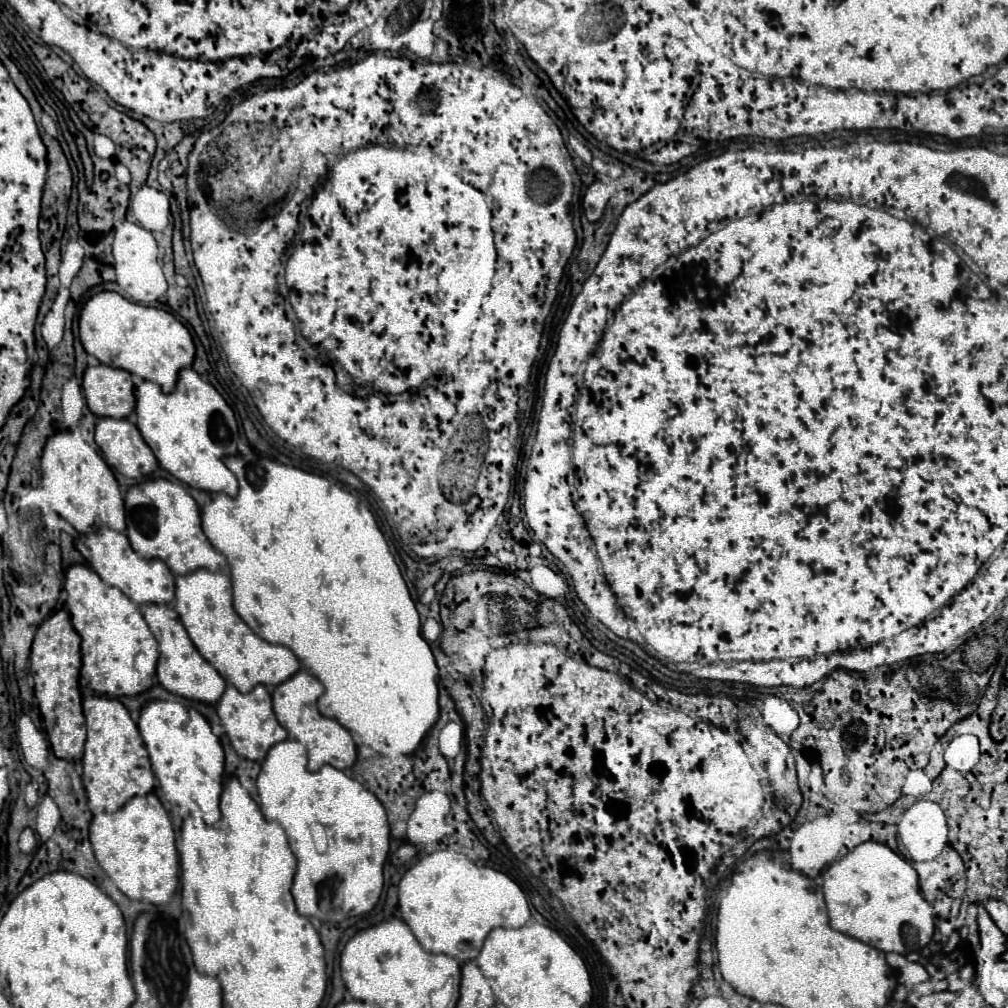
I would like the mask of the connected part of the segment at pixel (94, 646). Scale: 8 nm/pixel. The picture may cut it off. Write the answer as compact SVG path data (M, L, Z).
M75 563L65 571L63 591L67 595L65 609L69 611L71 625L81 637L81 673L79 675L81 675L81 681L85 683L85 689L101 693L101 695L109 695L109 697L135 695L149 689L159 651L157 651L157 641L153 633L149 631L149 625L145 623L137 605L117 587L103 583L101 577L83 563Z

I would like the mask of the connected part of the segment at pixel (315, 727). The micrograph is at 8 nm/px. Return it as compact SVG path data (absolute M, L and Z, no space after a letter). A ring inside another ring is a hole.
M299 669L297 673L287 677L273 689L271 697L273 697L275 717L287 729L287 733L291 737L299 739L307 747L307 751L309 751L307 767L311 771L319 769L321 765L333 765L337 769L347 769L355 761L355 741L343 725L339 725L335 719L327 719L319 713L319 709L315 707L315 701L321 693L323 693L323 683L309 671Z

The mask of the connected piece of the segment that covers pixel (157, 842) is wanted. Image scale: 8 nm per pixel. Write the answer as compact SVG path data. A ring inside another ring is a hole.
M153 791L133 795L115 813L97 813L89 827L89 841L99 865L125 895L151 903L167 903L171 899L177 889L179 855L169 813Z

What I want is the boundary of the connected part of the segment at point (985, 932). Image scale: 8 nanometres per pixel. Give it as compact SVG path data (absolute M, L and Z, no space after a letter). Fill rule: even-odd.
M979 907L979 939L981 949L989 955L1001 955L1005 951L1005 935L999 931L999 927L991 921L987 911Z

